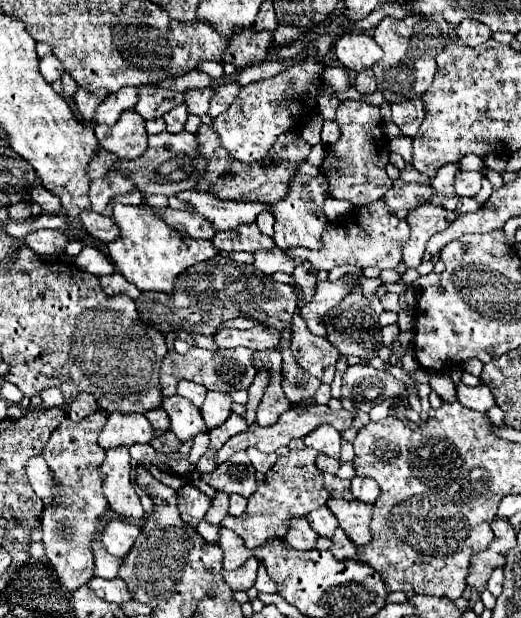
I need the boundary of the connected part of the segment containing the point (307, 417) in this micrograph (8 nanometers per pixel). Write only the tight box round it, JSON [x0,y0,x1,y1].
[216,404,356,462]

